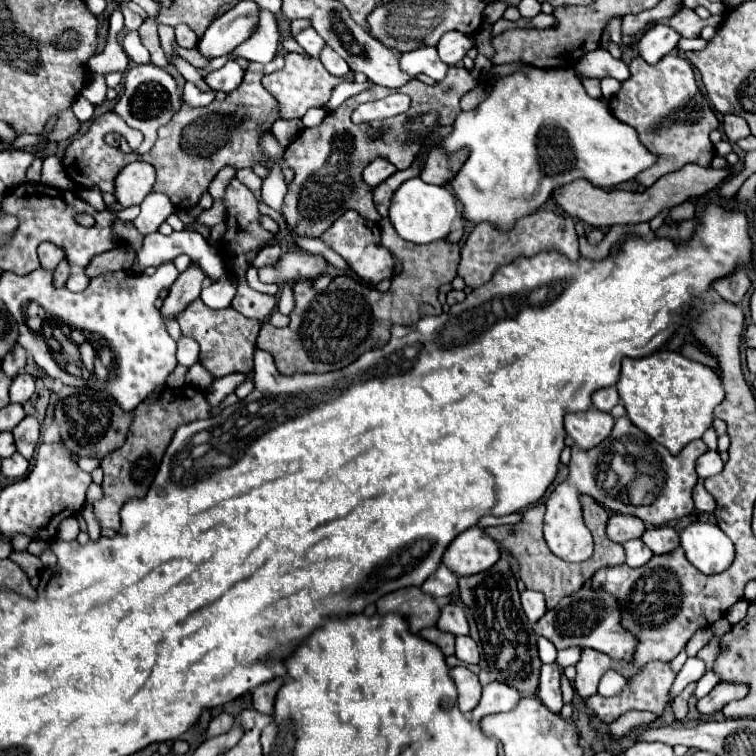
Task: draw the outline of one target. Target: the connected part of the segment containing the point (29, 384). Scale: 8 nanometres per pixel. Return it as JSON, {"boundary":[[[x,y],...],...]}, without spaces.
{"boundary":[[[21,373],[11,383],[11,403],[25,403],[35,391],[35,381],[29,373]]]}

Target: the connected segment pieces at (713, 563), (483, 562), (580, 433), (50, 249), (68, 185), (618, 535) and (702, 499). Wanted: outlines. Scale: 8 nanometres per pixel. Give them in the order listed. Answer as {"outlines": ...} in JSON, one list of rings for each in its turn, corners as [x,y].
{"outlines":[[[[693,523],[681,533],[681,547],[689,563],[693,563],[703,575],[723,573],[735,559],[735,547],[731,539],[711,523]]],[[[473,527],[463,531],[445,551],[443,563],[459,577],[475,575],[493,567],[501,557],[499,545],[483,531]]],[[[595,407],[581,411],[581,413],[565,415],[567,435],[573,437],[577,447],[581,447],[581,449],[591,449],[591,447],[599,445],[605,437],[609,437],[613,423],[615,421],[609,413],[601,413]]],[[[41,243],[39,245],[39,261],[41,261],[43,269],[53,271],[63,257],[65,257],[65,253],[57,245],[53,245],[53,243]]],[[[47,157],[43,161],[43,171],[41,171],[41,183],[57,189],[73,189],[75,183],[69,179],[63,163],[59,157]]],[[[615,513],[615,515],[611,515],[611,519],[607,523],[607,535],[615,543],[625,543],[631,539],[637,539],[643,535],[643,531],[645,531],[645,523],[633,515]]],[[[697,485],[697,487],[693,489],[693,499],[695,499],[695,507],[697,507],[699,511],[703,511],[703,513],[713,513],[715,507],[717,507],[715,497],[713,497],[711,493],[707,493],[703,485]]]]}

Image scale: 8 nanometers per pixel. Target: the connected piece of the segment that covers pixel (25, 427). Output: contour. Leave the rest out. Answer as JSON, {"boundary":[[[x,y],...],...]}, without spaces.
{"boundary":[[[25,417],[15,429],[13,429],[13,437],[15,437],[15,445],[17,451],[25,457],[31,459],[37,443],[39,443],[39,421],[35,417]]]}

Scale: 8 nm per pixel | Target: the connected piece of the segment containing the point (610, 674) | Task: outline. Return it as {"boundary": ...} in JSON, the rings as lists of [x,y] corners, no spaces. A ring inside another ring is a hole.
{"boundary":[[[609,669],[603,677],[601,677],[601,683],[599,683],[599,693],[603,697],[609,697],[609,695],[615,695],[617,691],[621,691],[621,687],[625,685],[625,677],[613,669]]]}

